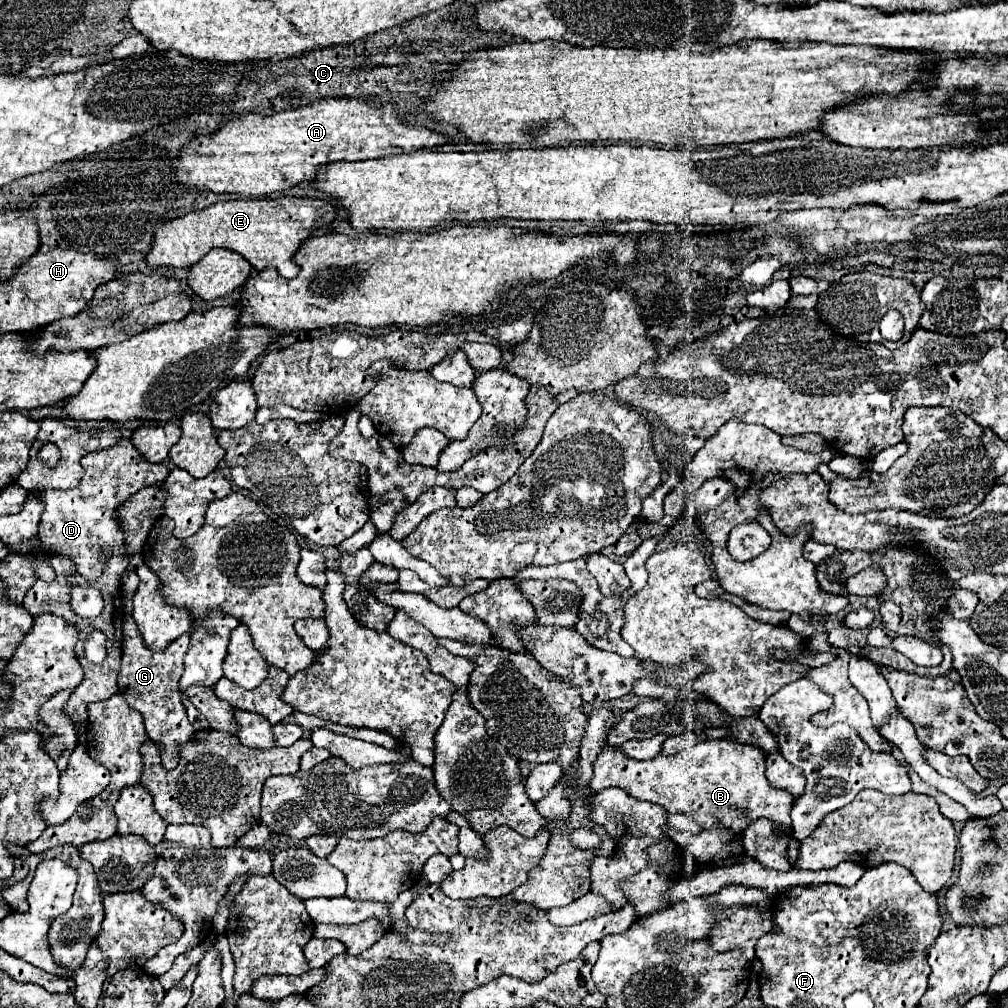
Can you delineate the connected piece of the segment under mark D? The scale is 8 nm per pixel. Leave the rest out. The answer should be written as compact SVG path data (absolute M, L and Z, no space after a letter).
M120 439L118 445L110 449L88 453L86 457L82 457L80 465L84 467L84 475L78 487L66 491L34 491L44 501L44 513L40 519L40 541L44 551L58 551L58 555L74 559L80 575L90 583L102 575L102 555L124 555L128 559L126 571L134 571L138 565L142 565L142 561L140 555L130 555L126 551L126 537L116 511L142 487L164 483L170 471L162 463L146 461L130 439Z

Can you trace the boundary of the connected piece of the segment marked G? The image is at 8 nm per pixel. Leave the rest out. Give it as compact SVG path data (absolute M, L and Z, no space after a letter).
M132 619L124 621L122 631L124 631L122 669L118 675L120 693L128 701L128 705L144 717L148 739L158 743L162 749L162 765L166 765L166 769L174 769L178 765L178 747L194 735L194 727L186 717L186 709L178 689L178 681L184 671L184 655L188 651L190 635L186 633L178 637L172 645L168 645L164 651L154 653L144 647L144 641Z

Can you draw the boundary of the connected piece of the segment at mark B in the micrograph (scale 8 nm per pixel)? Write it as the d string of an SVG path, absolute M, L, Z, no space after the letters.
M698 741L692 749L676 755L656 755L648 761L626 757L620 747L606 747L594 761L594 777L590 779L592 793L600 789L620 787L628 795L662 805L672 813L686 813L694 821L708 819L706 829L724 825L740 835L754 817L768 817L778 827L790 829L792 795L782 789L772 789L766 775L766 755L754 745L736 741Z

